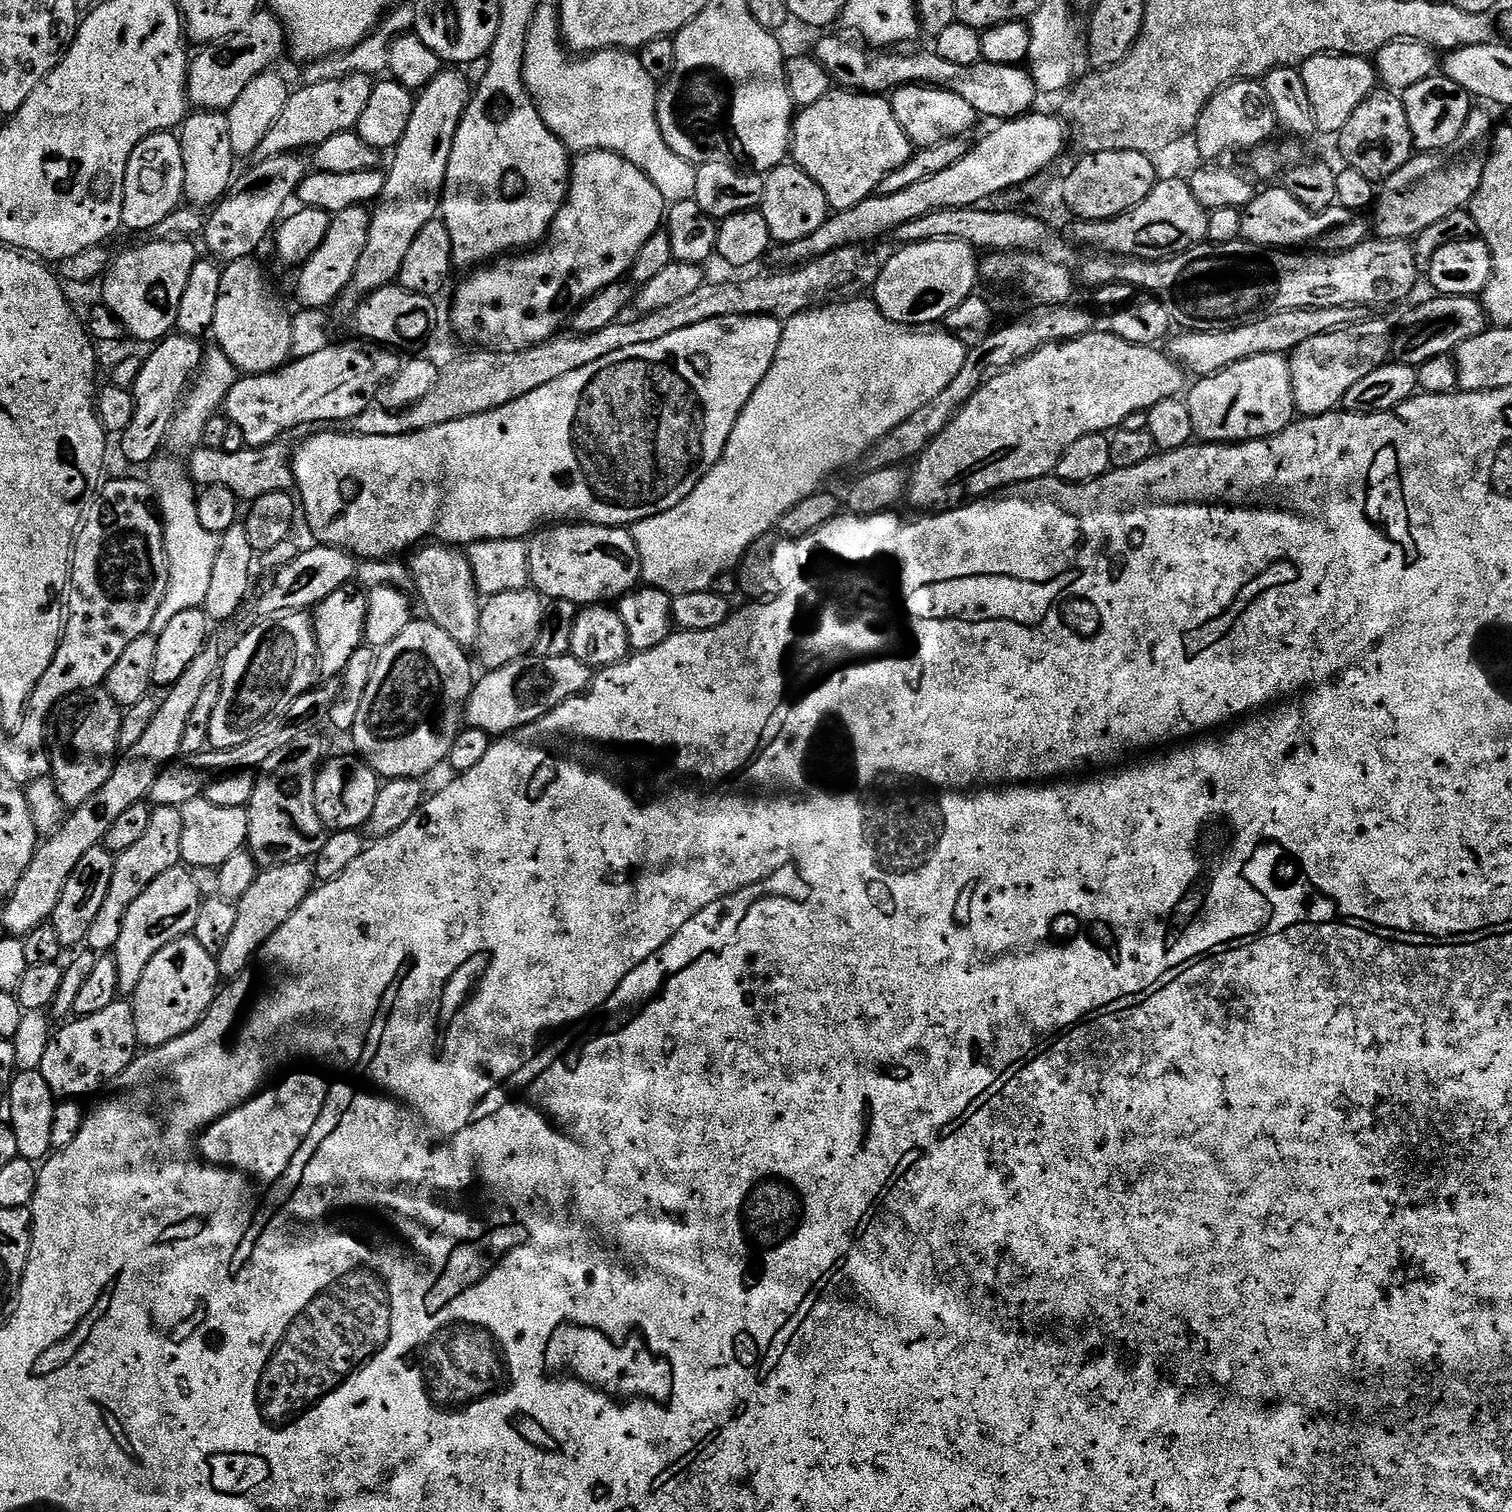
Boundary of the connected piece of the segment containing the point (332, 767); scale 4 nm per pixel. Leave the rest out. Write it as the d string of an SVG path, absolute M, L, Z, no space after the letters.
M351 755L329 759L316 774L315 805L328 830L363 829L376 809L382 778L359 755Z

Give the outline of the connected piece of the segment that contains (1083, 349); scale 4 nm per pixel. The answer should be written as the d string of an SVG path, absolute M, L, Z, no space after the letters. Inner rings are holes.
M1093 330L1077 340L1046 344L1013 368L991 376L964 403L946 430L925 446L911 465L912 476L910 472L906 484L907 499L924 508L920 510L944 510L973 498L999 493L1013 484L1023 484L1025 480L1051 477L1064 451L1078 442L1078 438L1095 432L1111 433L1119 429L1130 414L1147 412L1166 398L1179 397L1185 391L1184 376L1185 369L1167 351L1146 344L1131 344L1110 330Z

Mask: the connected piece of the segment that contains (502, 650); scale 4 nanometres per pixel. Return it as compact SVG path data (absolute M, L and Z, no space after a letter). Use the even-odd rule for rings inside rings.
M531 586L499 592L483 601L474 648L475 651L480 651L480 660L485 664L485 669L501 668L510 662L521 660L535 649L538 630L544 617L544 605L540 593Z

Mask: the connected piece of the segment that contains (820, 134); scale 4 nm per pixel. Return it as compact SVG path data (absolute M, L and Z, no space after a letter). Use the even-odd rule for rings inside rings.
M833 90L814 106L795 113L792 121L791 159L826 194L832 212L858 206L891 172L903 168L914 155L912 139L894 118L891 99L855 90Z

